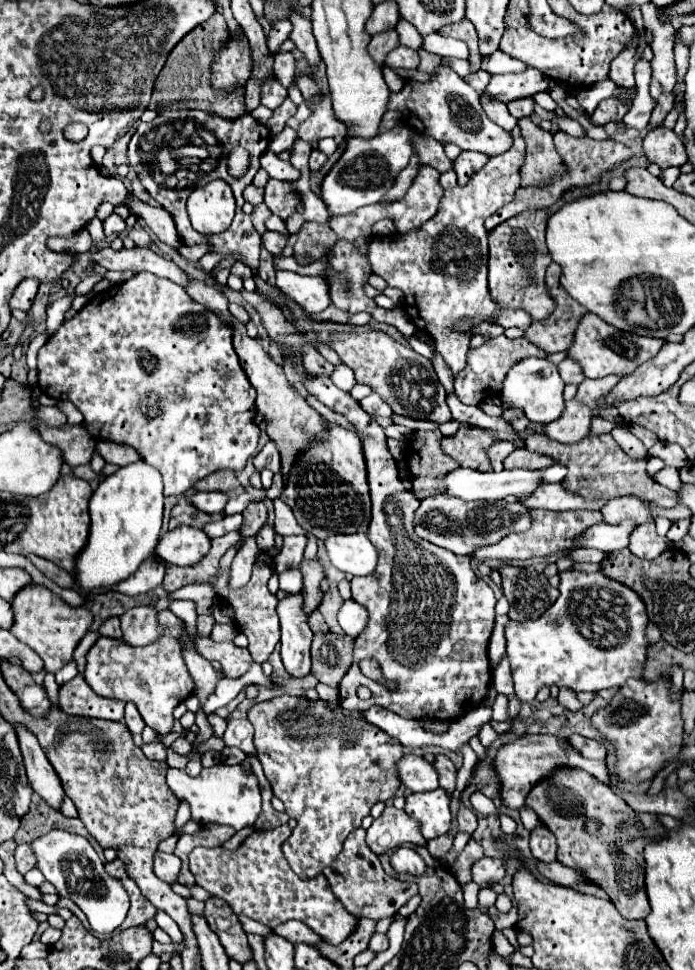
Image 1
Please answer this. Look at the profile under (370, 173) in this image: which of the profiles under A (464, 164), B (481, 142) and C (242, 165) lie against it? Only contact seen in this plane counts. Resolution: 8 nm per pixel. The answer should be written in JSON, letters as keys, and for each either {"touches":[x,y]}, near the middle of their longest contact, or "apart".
{"A":"apart","B":{"touches":[409,127]},"C":"apart"}

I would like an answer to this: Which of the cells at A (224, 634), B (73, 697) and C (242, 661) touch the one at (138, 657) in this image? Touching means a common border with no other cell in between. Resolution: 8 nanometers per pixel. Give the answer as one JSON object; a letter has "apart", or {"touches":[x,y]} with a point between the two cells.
{"A":"apart","B":{"touches":[100,694]},"C":{"touches":[178,636]}}

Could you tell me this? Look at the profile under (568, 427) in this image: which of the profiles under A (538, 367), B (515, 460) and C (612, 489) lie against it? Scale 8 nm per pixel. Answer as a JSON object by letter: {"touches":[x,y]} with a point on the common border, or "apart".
{"A":{"touches":[558,416]},"B":"apart","C":{"touches":[565,442]}}

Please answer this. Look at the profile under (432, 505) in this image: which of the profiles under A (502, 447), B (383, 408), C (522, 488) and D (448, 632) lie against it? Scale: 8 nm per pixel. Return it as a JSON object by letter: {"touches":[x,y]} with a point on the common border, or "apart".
{"A":"apart","B":"apart","C":{"touches":[473,501]},"D":{"touches":[433,542]}}

